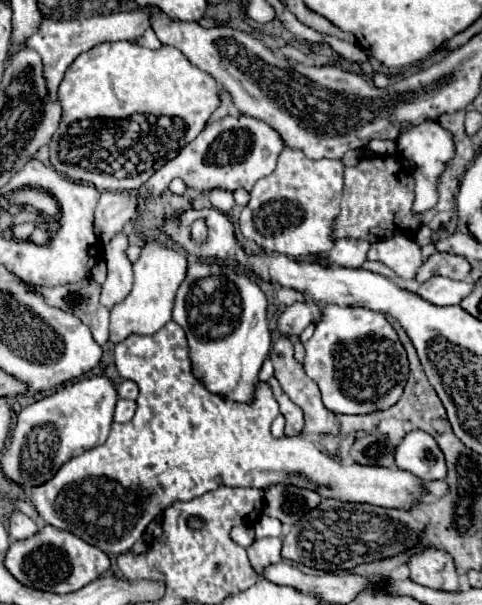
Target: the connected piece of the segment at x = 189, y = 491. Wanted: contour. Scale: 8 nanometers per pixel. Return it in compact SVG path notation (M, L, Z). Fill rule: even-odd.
M176 322L166 324L166 328L162 332L156 332L154 336L130 334L126 340L116 344L114 356L120 376L134 380L140 388L136 400L138 408L132 422L112 424L108 440L102 446L70 458L58 468L54 478L30 488L28 494L28 500L46 524L68 530L108 554L128 552L132 544L142 536L146 526L156 518L156 514L170 506L174 500L192 500L222 484L266 488L270 484L282 482L316 490L318 494L322 494L322 498L368 502L376 506L406 510L416 502L418 496L424 494L420 480L410 472L360 464L340 466L334 458L322 454L310 440L304 440L302 436L284 436L280 440L274 440L270 436L270 424L280 411L270 386L266 382L256 382L252 402L234 402L206 390L204 382L200 382L192 372L186 332Z

